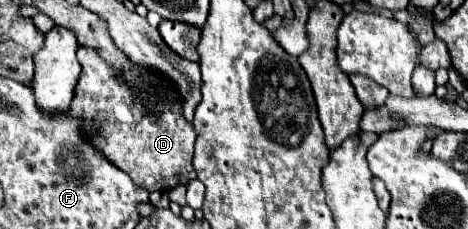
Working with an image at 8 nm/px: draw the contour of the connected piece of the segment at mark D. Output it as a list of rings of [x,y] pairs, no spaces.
[[[79,47],[77,59],[83,71],[71,103],[71,117],[79,121],[83,139],[149,193],[169,191],[195,179],[191,163],[195,131],[183,117],[183,99],[173,81],[139,63],[115,73],[93,47]]]

